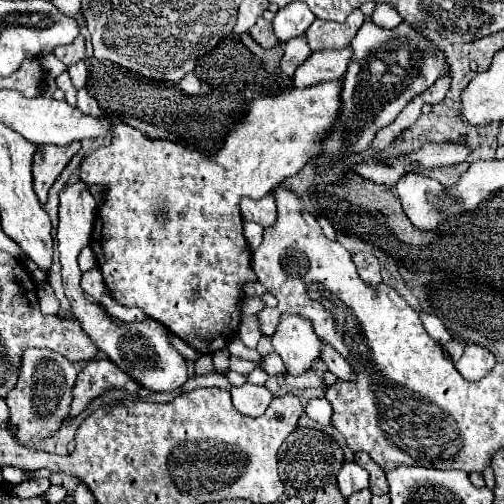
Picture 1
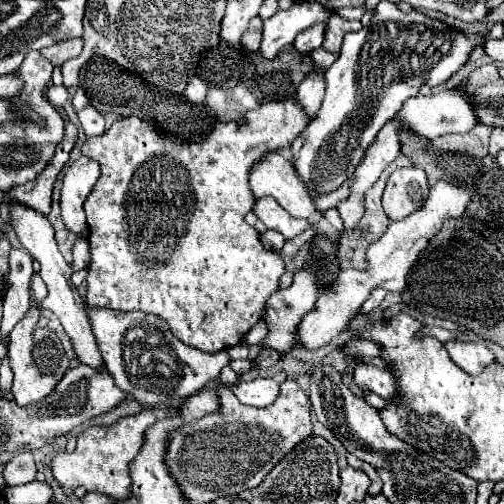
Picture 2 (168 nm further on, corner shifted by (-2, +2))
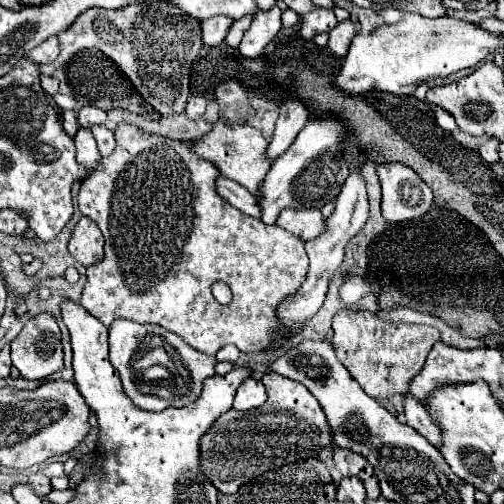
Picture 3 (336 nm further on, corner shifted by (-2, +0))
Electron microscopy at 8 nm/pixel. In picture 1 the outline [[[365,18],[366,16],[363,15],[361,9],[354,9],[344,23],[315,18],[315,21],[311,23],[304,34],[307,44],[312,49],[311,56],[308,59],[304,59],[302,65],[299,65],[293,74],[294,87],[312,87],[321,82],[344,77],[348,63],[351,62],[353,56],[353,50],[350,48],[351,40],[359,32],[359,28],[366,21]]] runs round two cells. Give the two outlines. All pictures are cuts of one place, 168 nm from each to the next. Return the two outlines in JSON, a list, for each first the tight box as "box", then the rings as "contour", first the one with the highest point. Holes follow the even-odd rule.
[{"box":[304,9,366,51],"contour":[[[354,9],[344,23],[315,18],[315,21],[311,23],[304,36],[312,51],[344,49],[351,46],[351,40],[355,38],[355,35],[359,32],[359,28],[366,21],[365,18],[366,16],[363,15],[361,9]]]},{"box":[293,47,353,87],"contour":[[[350,47],[312,51],[310,58],[304,59],[293,74],[294,87],[312,87],[344,77],[352,56],[353,50]]]}]

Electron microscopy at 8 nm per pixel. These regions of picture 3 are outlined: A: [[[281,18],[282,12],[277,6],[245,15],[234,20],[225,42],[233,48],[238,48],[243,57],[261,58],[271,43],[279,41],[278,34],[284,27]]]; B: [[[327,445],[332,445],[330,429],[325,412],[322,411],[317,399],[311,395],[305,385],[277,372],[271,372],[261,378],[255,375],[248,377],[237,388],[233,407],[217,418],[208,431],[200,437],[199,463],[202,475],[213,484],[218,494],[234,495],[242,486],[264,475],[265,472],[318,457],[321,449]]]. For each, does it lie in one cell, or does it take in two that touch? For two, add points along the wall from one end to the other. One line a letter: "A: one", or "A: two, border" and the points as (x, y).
A: two, border (254, 14), (252, 22), (240, 41), (239, 48)
B: two, border (260, 378), (267, 395), (264, 401), (259, 406), (246, 410), (232, 408)

